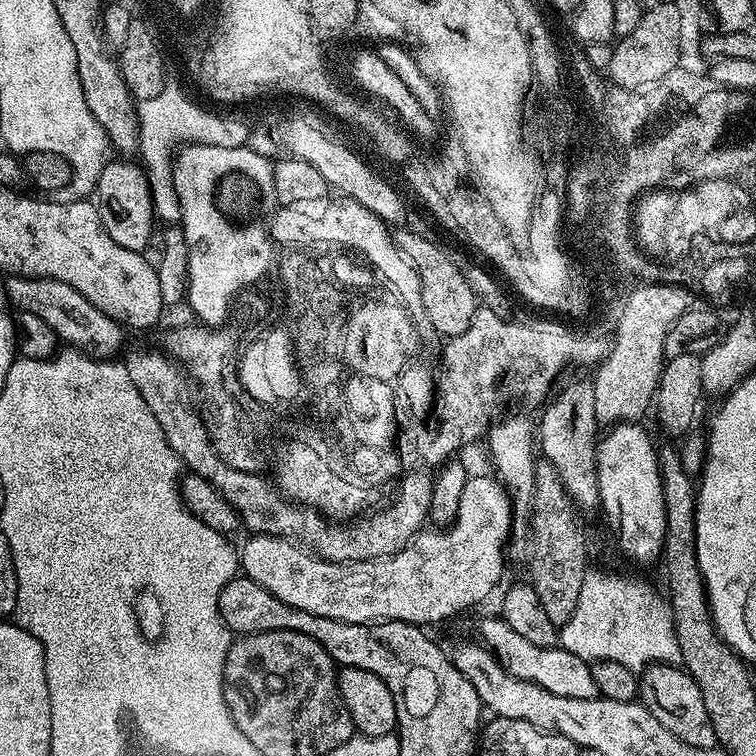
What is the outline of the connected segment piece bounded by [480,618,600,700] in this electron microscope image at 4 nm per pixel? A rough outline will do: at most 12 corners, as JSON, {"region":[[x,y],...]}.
{"region":[[504,619],[480,624],[483,647],[522,682],[558,698],[600,696],[589,661],[534,646]]}

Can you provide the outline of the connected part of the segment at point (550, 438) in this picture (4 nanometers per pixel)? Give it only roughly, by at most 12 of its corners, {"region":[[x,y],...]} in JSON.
{"region":[[592,380],[545,403],[538,448],[581,513],[600,508]]}

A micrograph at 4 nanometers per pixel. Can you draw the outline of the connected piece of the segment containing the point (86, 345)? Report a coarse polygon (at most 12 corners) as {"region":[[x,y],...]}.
{"region":[[7,277],[16,312],[35,314],[57,341],[113,359],[123,327],[74,286]]}

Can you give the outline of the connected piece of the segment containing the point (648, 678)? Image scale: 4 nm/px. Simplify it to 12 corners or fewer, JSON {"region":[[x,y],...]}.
{"region":[[683,667],[639,673],[639,703],[682,742],[717,747]]}

